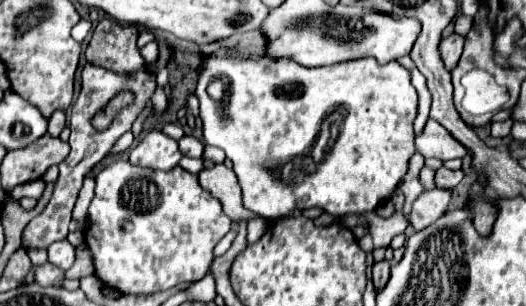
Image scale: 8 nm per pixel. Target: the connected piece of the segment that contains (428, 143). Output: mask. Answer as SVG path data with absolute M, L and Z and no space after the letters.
M427 120L427 126L421 136L415 138L417 150L425 158L439 158L439 160L451 160L451 158L463 158L467 156L467 148L459 144L439 122Z

